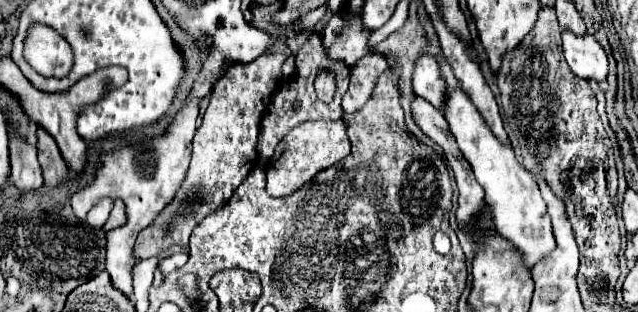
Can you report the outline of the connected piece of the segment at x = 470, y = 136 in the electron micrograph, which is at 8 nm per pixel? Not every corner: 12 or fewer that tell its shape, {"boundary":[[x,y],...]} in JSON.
{"boundary":[[444,54],[444,118],[498,232],[532,268],[554,250],[536,180],[484,122]]}

